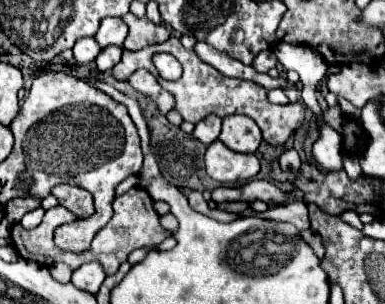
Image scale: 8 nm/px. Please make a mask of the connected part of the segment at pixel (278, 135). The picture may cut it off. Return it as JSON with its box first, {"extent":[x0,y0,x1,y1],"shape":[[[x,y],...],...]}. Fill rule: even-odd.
{"extent":[112,35,304,147],"shape":[[[172,35],[168,41],[158,43],[158,45],[148,45],[140,51],[124,51],[122,61],[112,69],[112,75],[120,81],[126,81],[136,69],[146,69],[150,71],[154,77],[158,77],[160,85],[170,91],[176,97],[176,111],[184,117],[184,121],[190,123],[198,123],[204,117],[216,113],[218,117],[228,117],[228,115],[248,115],[250,119],[256,121],[256,125],[262,131],[262,137],[266,143],[274,145],[274,147],[282,147],[288,137],[304,123],[304,105],[300,103],[290,103],[290,105],[272,105],[268,101],[266,89],[256,85],[254,81],[244,81],[244,79],[232,79],[232,77],[224,77],[220,71],[216,71],[212,65],[204,63],[194,49],[184,49],[180,45],[180,39],[176,35]],[[160,51],[166,51],[170,55],[174,55],[180,63],[182,63],[182,77],[178,81],[166,81],[158,75],[152,57]]]}

